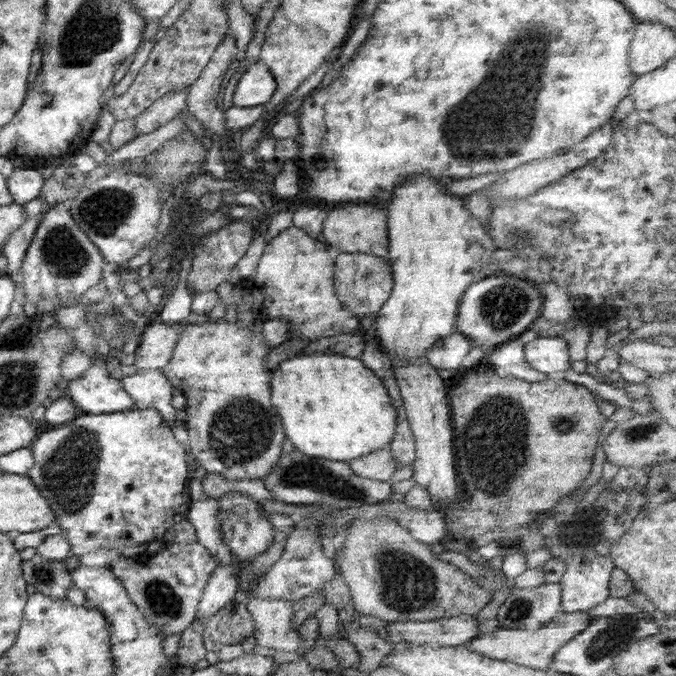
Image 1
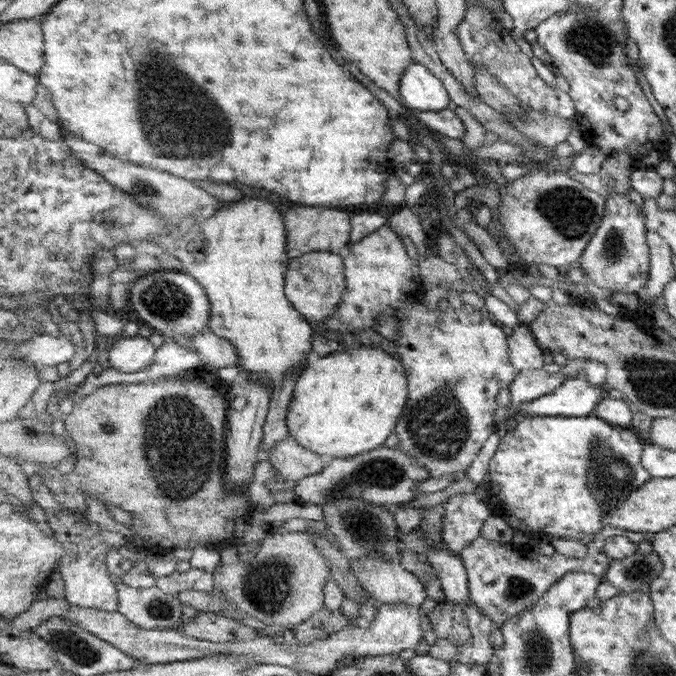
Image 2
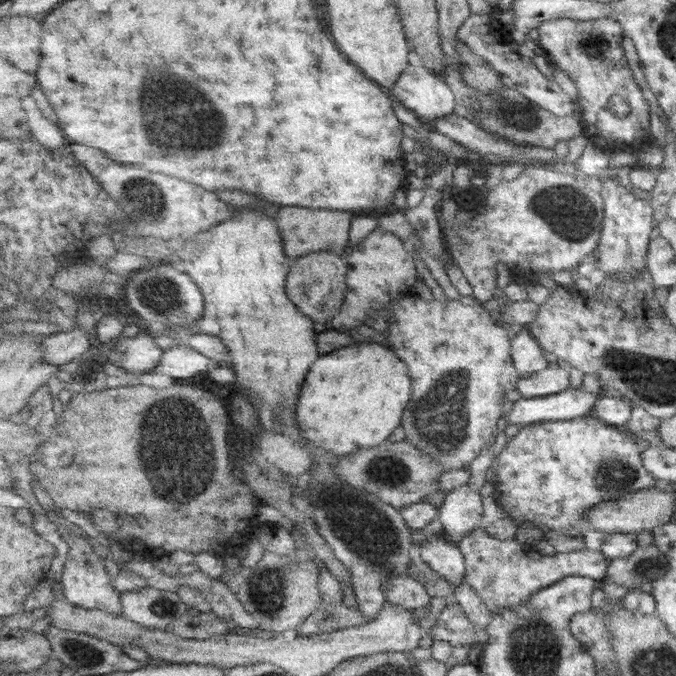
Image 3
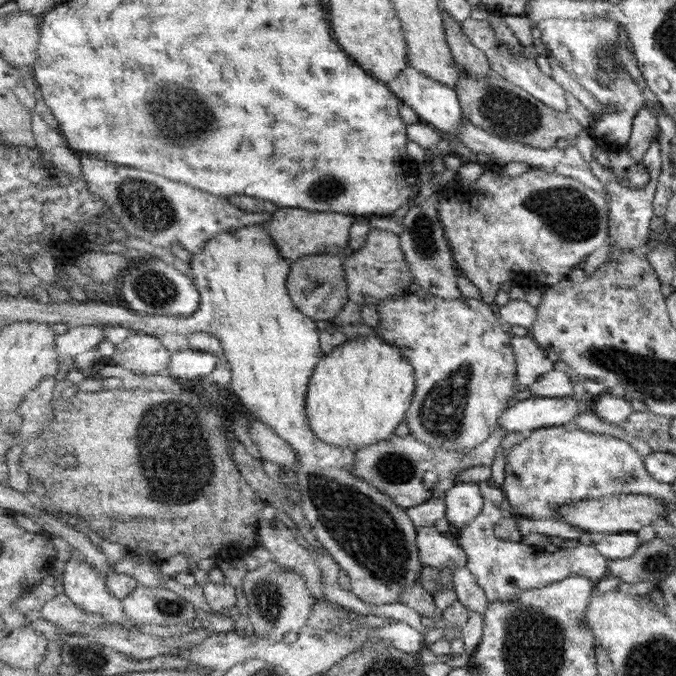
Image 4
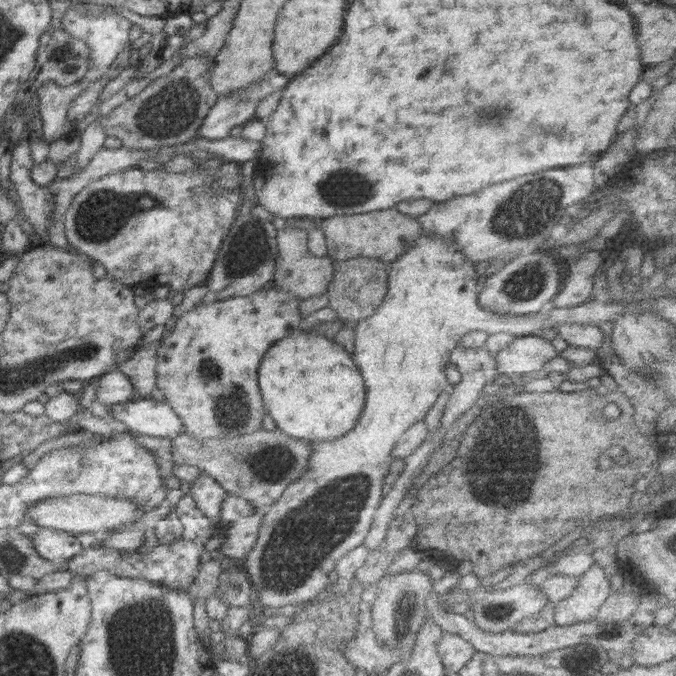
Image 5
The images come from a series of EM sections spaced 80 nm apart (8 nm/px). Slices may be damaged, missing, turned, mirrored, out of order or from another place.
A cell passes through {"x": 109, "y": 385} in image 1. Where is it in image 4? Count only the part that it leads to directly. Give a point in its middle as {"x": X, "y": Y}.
{"x": 533, "y": 413}

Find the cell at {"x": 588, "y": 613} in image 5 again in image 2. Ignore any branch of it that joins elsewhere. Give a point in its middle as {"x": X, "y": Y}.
{"x": 89, "y": 585}

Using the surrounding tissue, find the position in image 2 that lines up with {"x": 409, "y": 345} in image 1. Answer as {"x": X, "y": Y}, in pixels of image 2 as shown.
{"x": 266, "y": 345}

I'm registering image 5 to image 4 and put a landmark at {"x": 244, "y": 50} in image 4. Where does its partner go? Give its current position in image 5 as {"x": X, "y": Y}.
{"x": 431, "y": 50}

